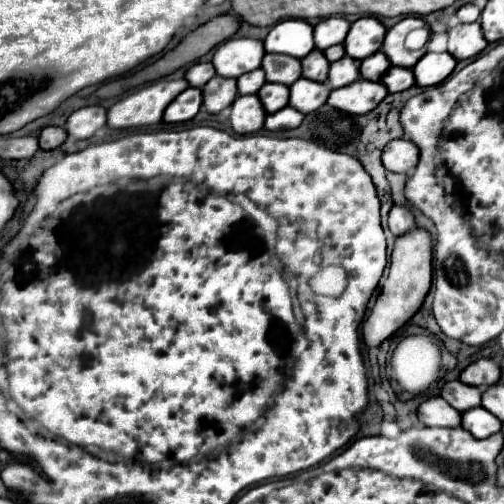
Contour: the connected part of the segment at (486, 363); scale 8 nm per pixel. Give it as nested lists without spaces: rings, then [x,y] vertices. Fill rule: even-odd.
[[[477,359],[471,365],[467,365],[459,379],[467,385],[475,385],[475,387],[489,387],[495,385],[501,377],[501,369],[497,367],[497,363],[493,359]]]

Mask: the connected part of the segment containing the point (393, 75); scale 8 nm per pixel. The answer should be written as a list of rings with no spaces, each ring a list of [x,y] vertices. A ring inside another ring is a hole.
[[[389,67],[389,73],[385,73],[381,83],[387,87],[389,93],[399,93],[415,85],[415,75],[411,73],[411,69],[405,67]]]

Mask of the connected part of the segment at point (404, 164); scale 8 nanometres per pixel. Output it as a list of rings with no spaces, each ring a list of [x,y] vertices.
[[[405,137],[393,139],[383,149],[383,165],[387,171],[409,173],[417,167],[417,161],[419,161],[419,149],[417,149],[417,145],[413,145],[413,141],[409,141]]]

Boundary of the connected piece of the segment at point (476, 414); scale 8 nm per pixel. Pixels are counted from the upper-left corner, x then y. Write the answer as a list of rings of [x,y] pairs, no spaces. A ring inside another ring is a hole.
[[[473,407],[461,413],[461,427],[469,431],[475,439],[487,439],[501,429],[501,421],[483,407]]]

